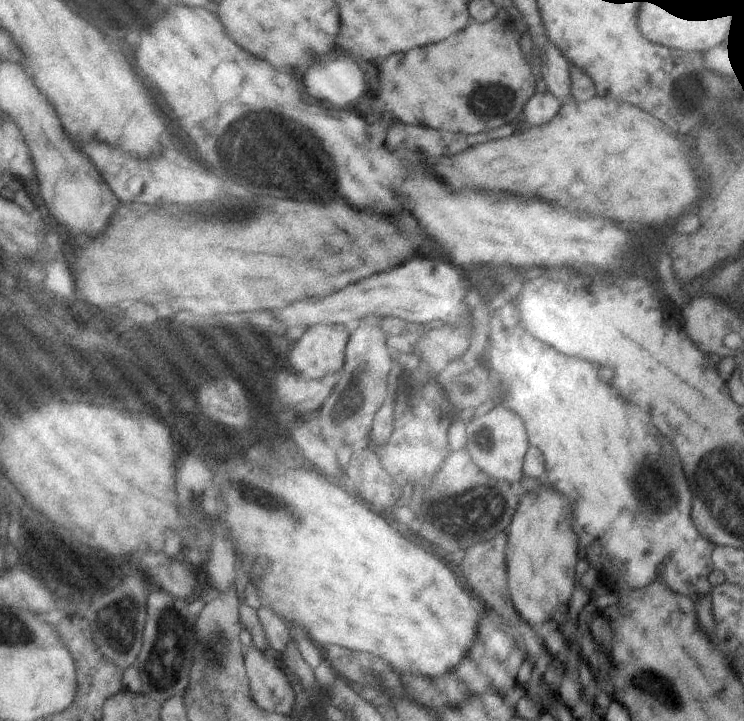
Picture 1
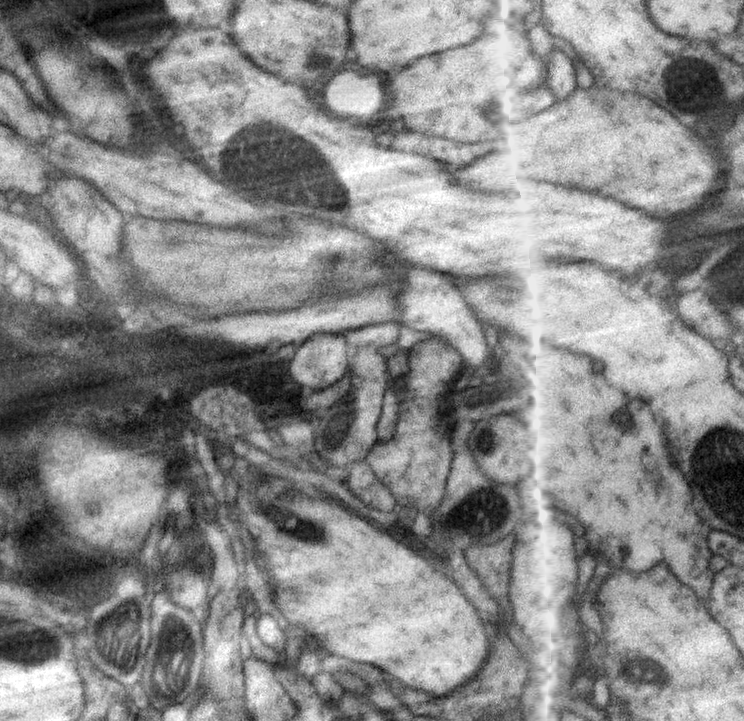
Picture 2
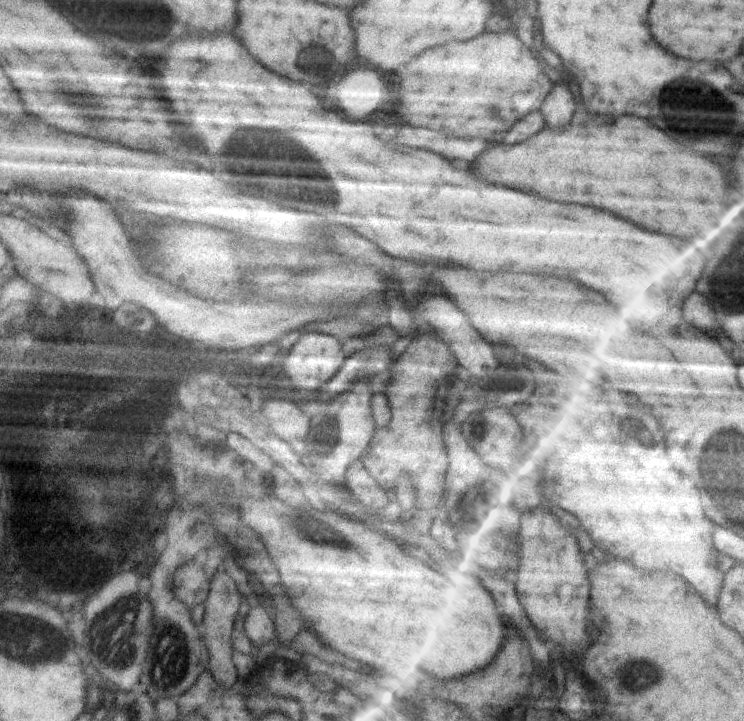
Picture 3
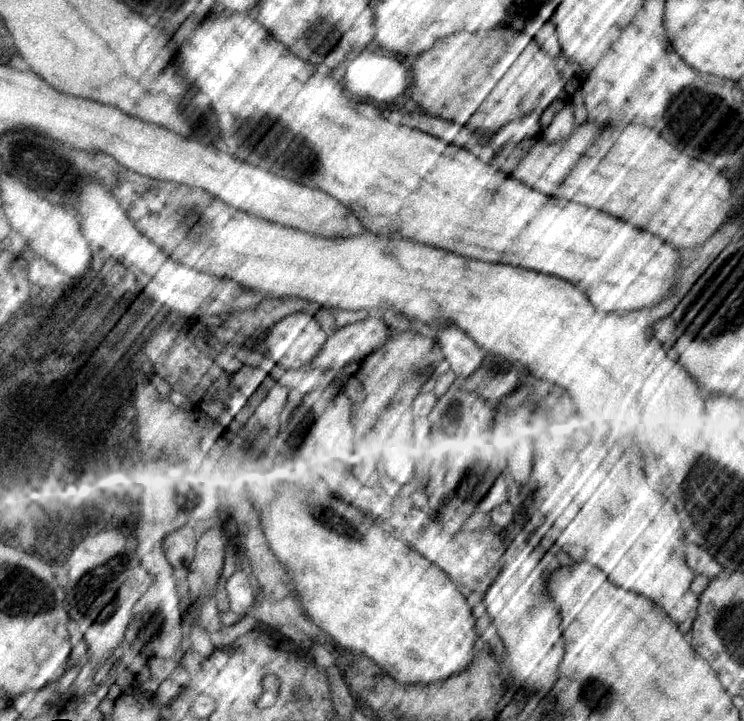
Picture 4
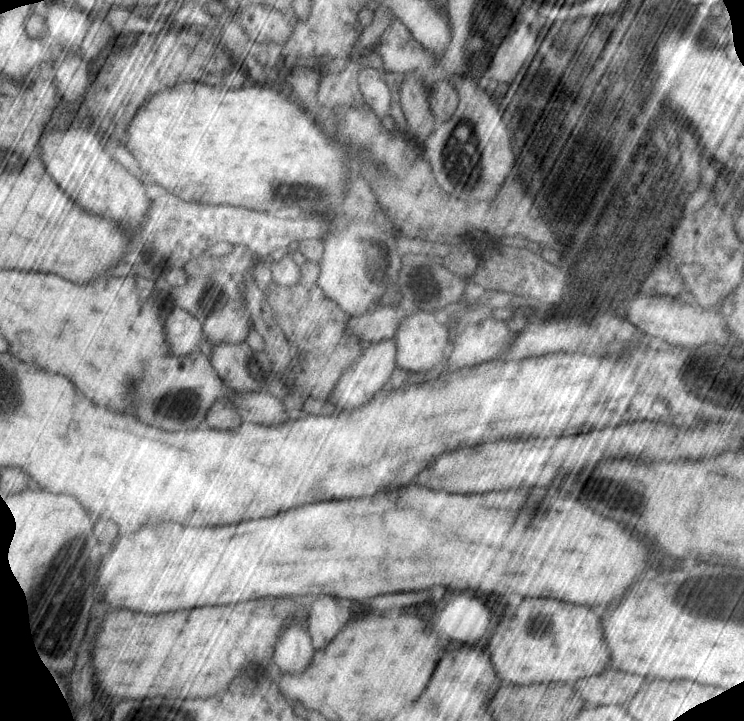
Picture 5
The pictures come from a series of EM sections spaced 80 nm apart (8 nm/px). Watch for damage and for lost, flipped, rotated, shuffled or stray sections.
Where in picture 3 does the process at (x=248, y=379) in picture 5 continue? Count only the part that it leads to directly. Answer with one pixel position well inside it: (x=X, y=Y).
(x=492, y=433)

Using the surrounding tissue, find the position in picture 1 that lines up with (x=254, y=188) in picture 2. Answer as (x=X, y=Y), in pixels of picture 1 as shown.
(x=254, y=176)

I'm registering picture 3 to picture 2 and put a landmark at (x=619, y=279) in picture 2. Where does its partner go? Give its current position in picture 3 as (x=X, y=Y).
(x=616, y=301)

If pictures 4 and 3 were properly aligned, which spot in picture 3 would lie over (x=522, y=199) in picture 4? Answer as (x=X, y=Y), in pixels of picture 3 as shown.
(x=529, y=203)

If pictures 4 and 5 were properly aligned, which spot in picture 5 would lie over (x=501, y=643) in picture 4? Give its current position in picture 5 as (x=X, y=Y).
(x=116, y=163)

